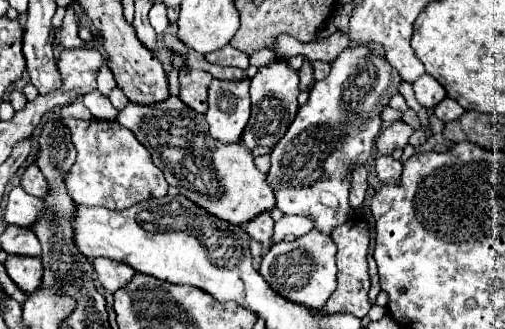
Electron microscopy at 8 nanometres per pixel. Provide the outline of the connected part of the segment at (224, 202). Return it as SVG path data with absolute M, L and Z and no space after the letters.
M169 96L165 102L147 106L127 102L115 120L129 128L149 150L153 162L161 168L167 182L177 186L185 198L193 200L209 214L243 226L247 218L255 218L255 214L275 208L273 190L267 186L265 174L255 168L253 154L241 144L223 144L221 140L211 138L205 114L195 110L191 112L191 108L185 106L177 96Z

